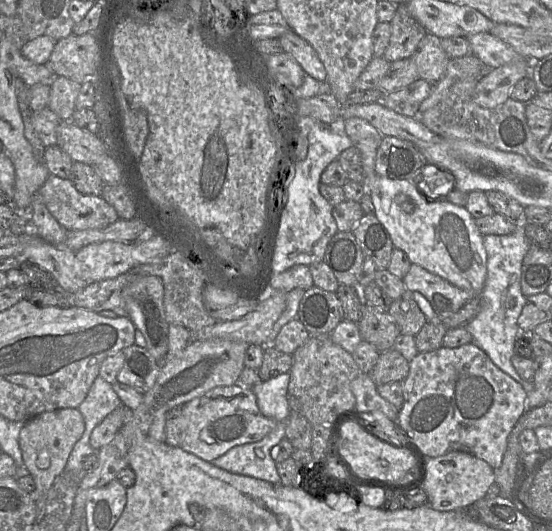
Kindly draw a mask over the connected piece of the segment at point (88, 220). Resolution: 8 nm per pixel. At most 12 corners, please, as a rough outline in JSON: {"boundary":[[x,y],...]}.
{"boundary":[[50,174],[38,194],[67,231],[119,219],[103,197]]}

